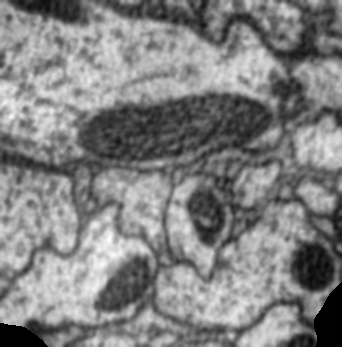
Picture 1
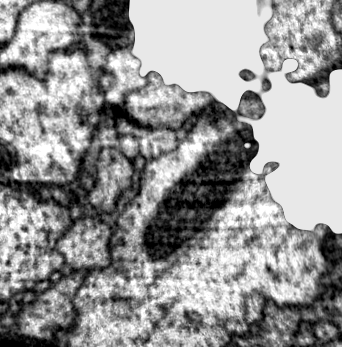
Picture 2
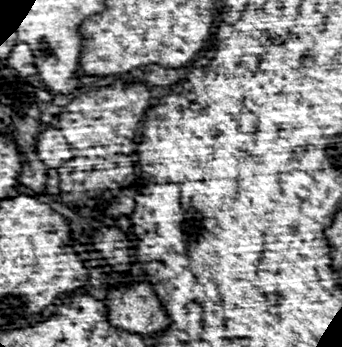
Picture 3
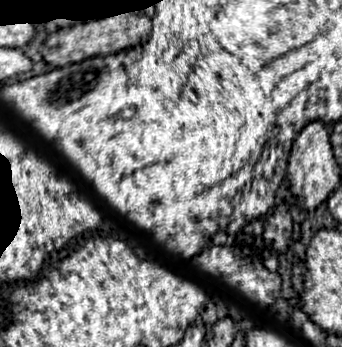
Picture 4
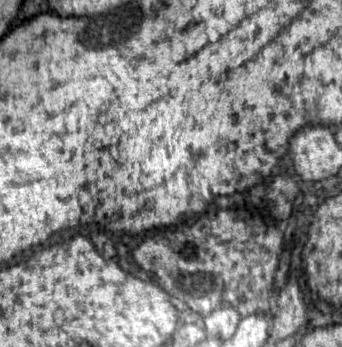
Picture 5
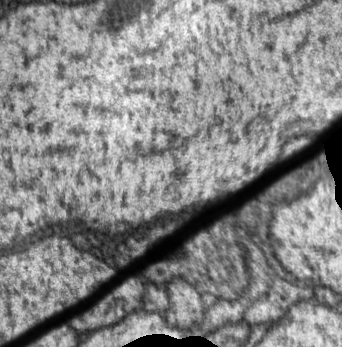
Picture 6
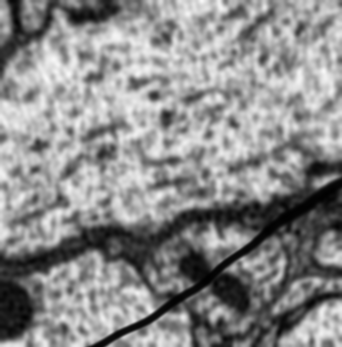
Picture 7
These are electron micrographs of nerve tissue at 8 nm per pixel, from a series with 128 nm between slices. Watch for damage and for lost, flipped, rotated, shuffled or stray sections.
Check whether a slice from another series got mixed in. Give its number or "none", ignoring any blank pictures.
none

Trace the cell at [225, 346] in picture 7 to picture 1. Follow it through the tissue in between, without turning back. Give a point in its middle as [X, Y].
[201, 215]

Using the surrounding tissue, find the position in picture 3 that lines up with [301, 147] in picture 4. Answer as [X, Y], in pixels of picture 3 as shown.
[143, 302]

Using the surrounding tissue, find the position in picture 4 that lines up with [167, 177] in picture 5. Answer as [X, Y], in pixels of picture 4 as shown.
[170, 225]

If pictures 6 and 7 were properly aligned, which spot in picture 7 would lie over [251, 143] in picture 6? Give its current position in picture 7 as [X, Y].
[267, 152]

